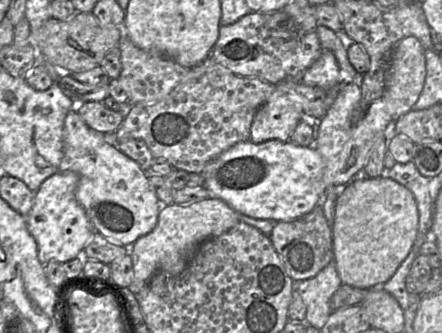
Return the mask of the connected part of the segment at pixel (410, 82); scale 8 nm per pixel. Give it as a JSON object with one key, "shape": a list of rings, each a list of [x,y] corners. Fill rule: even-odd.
{"shape":[[[407,35],[396,44],[386,75],[384,98],[389,112],[393,116],[391,121],[393,124],[397,118],[412,110],[423,89],[425,77],[424,48],[417,38]]]}

